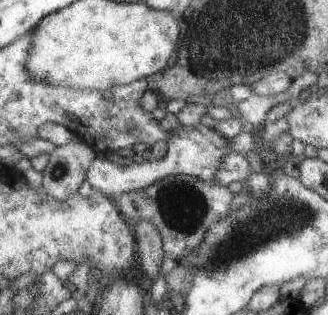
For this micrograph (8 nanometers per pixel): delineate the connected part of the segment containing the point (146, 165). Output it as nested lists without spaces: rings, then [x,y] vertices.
[[[179,122],[172,134],[173,140],[170,142],[168,154],[164,158],[144,161],[141,164],[134,162],[128,166],[110,161],[109,159],[102,160],[98,158],[90,167],[87,181],[91,184],[93,190],[105,192],[113,198],[126,193],[148,189],[157,182],[164,181],[165,178],[174,175],[190,175],[201,178],[213,185],[220,184],[217,177],[218,171],[226,158],[234,153],[230,149],[229,140],[221,134],[215,133],[214,129],[210,129],[202,124],[190,128],[185,127]]]

